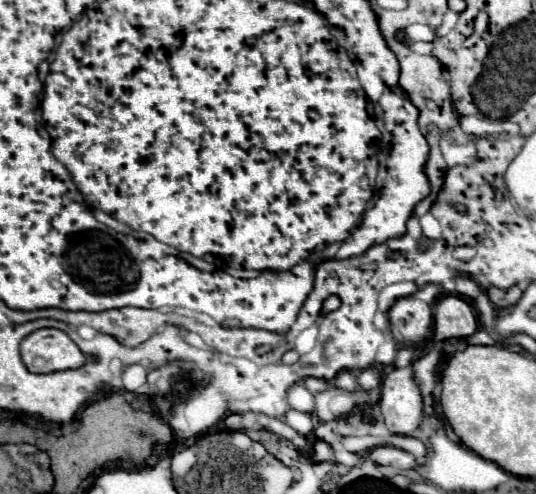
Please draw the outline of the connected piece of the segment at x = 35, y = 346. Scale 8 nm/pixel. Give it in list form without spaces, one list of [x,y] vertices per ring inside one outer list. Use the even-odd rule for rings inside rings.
[[[38,329],[26,335],[20,343],[24,365],[32,373],[52,373],[62,369],[76,369],[84,363],[82,351],[60,329]]]

